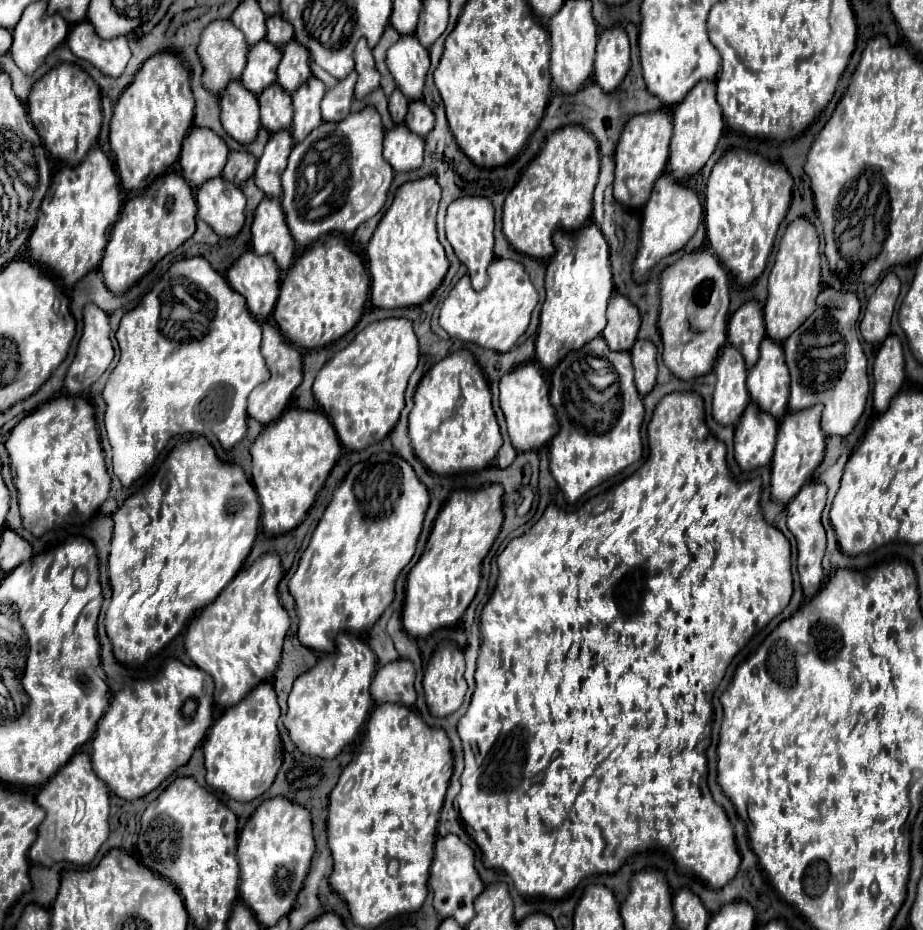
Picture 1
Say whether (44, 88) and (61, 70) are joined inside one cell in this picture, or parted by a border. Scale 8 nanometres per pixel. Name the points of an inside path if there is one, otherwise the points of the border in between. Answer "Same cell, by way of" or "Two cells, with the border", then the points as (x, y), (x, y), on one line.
Same cell, by way of (62, 95)

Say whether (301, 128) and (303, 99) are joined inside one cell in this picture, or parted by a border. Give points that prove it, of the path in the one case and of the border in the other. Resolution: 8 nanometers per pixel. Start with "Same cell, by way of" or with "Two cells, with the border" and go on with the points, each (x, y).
Same cell, by way of (302, 114)

